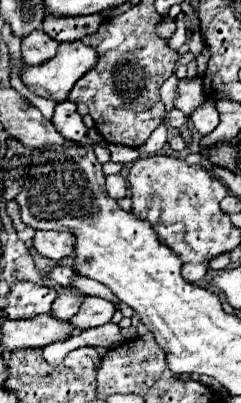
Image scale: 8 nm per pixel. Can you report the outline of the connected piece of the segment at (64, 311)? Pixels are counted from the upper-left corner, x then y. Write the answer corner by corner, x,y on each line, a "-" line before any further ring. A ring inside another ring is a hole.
66,294
62,298
56,298
52,304
52,316
58,320
70,320
82,302
82,294

